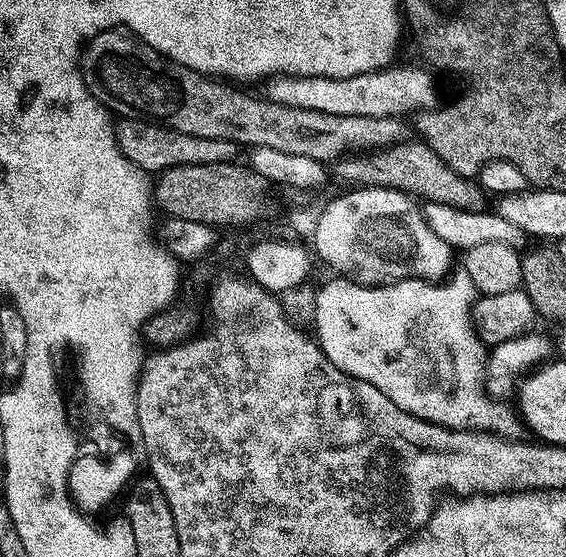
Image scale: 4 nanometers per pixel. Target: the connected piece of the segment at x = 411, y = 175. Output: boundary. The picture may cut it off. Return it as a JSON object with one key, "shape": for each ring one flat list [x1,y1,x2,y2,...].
{"shape":[[403,141,393,143,390,147,379,147,377,150,364,150,347,153,333,160,332,175,342,183,350,183,351,188,391,187,397,191,405,191,411,196,431,203,443,203,459,207,461,211,473,211,479,206,480,188,473,178,457,175,448,169,436,153,421,141]]}

